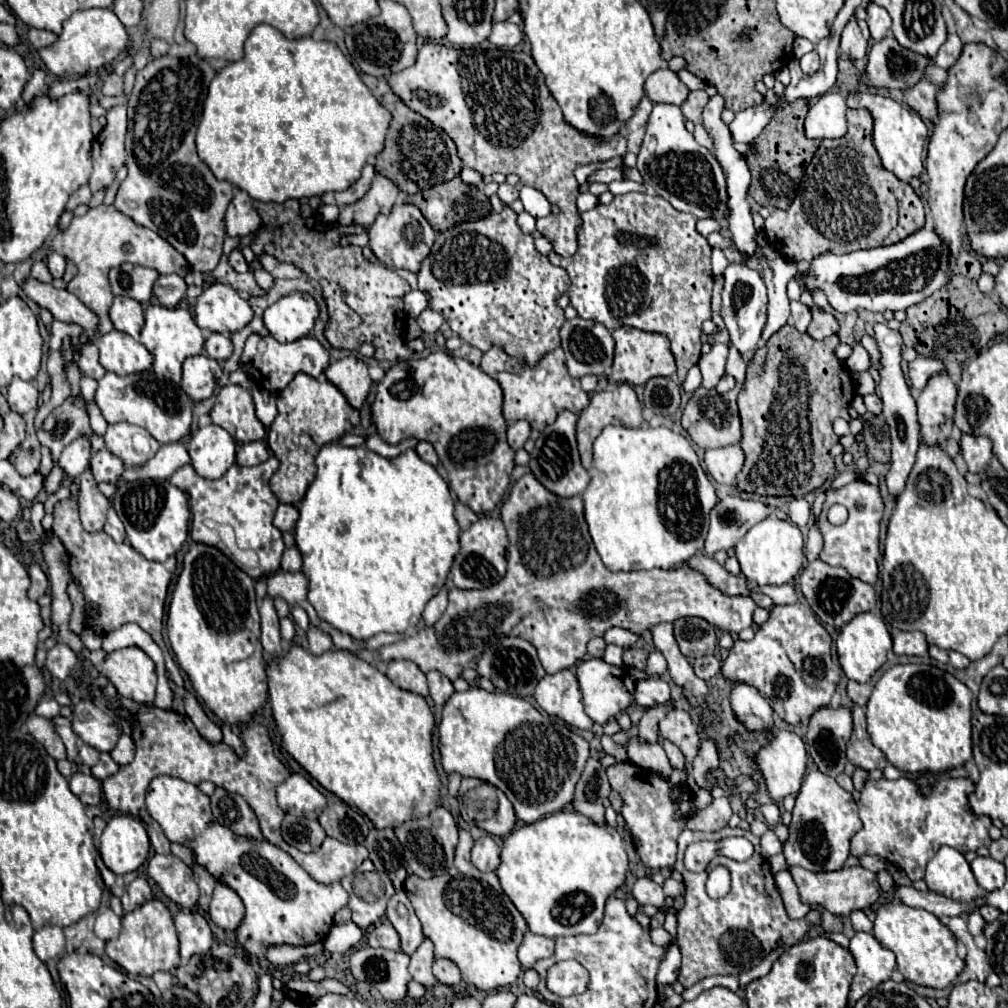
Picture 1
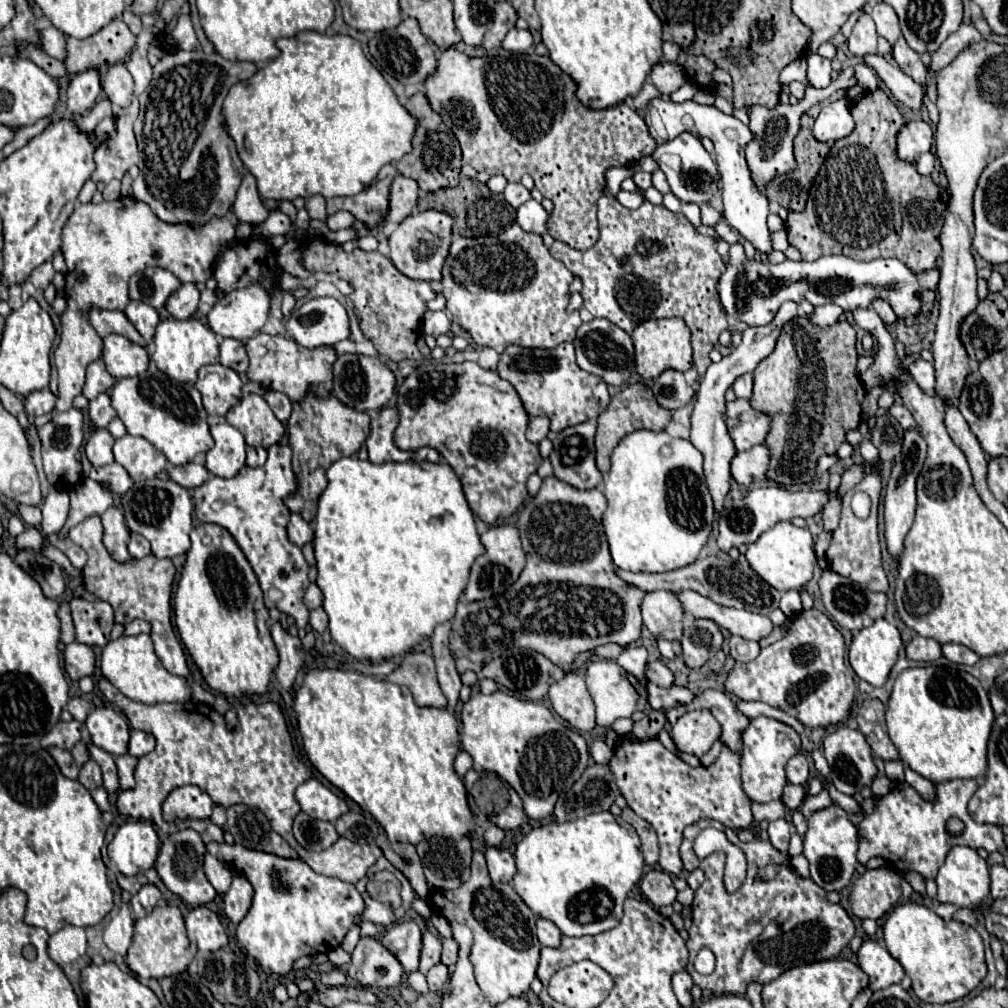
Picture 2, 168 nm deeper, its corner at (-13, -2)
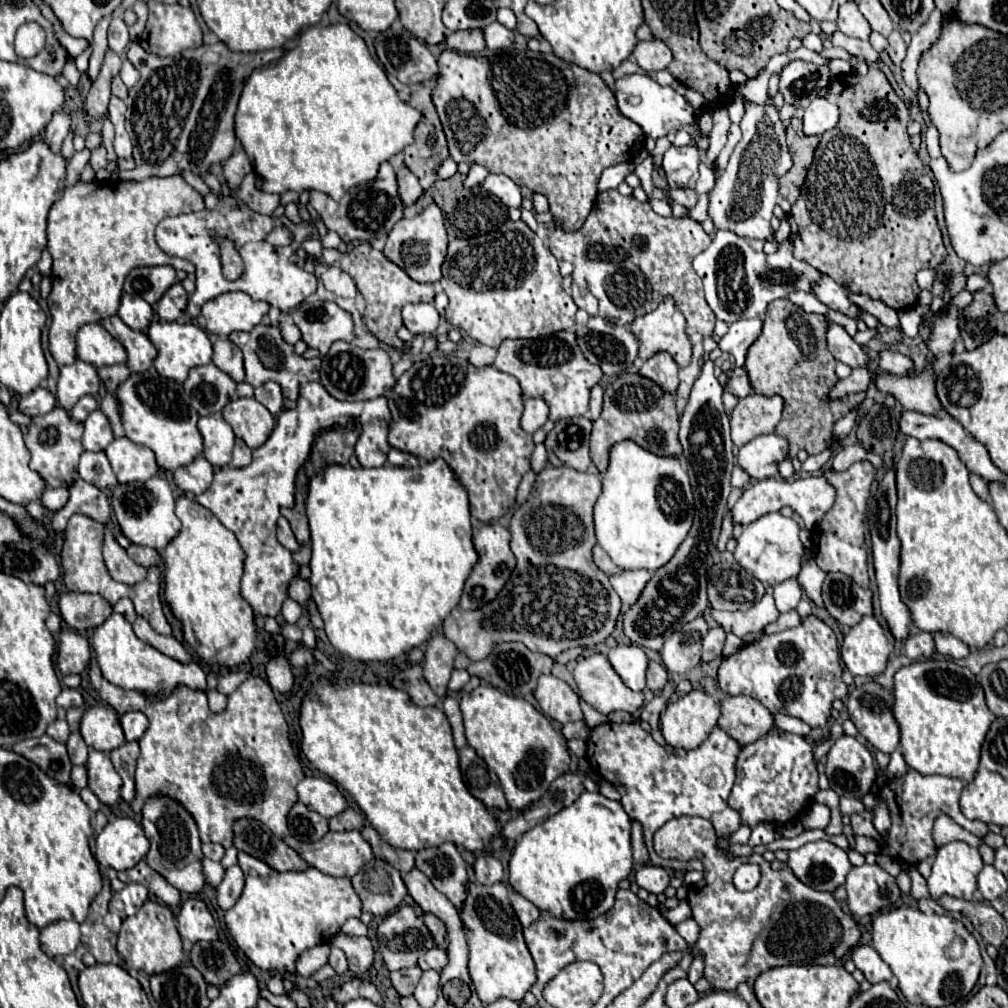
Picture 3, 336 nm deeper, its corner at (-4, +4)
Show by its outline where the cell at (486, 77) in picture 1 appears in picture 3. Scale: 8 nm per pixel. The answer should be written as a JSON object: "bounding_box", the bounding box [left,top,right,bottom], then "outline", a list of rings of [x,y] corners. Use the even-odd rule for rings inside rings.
{"bounding_box":[432,48,644,230],"outline":[[[508,48],[508,50],[500,50],[494,56],[470,56],[470,54],[460,54],[454,50],[444,50],[438,58],[438,66],[440,66],[440,78],[438,84],[434,88],[432,100],[434,106],[438,110],[438,116],[442,120],[444,126],[444,134],[448,140],[448,148],[450,148],[450,158],[454,162],[466,162],[466,164],[480,164],[484,166],[488,172],[494,174],[506,174],[510,180],[514,180],[518,186],[528,186],[532,192],[544,194],[550,202],[550,210],[554,214],[554,222],[560,222],[560,226],[564,230],[580,230],[584,220],[588,218],[592,204],[594,204],[594,192],[596,192],[596,184],[600,180],[600,174],[604,168],[616,166],[620,162],[632,162],[636,158],[636,154],[642,150],[644,146],[644,132],[642,128],[624,118],[618,108],[616,108],[616,100],[612,90],[604,84],[604,80],[598,74],[592,74],[576,64],[564,62],[562,58],[558,58],[556,54],[542,54],[542,52],[532,52],[532,50],[516,50],[516,48]]]}

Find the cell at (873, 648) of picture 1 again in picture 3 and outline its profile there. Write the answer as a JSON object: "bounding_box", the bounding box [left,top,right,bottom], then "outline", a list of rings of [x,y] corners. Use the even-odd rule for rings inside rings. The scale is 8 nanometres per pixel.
{"bounding_box":[840,616,892,676],"outline":[[[864,616],[844,636],[840,654],[854,676],[878,676],[884,672],[892,650],[892,640],[878,620],[874,616]]]}

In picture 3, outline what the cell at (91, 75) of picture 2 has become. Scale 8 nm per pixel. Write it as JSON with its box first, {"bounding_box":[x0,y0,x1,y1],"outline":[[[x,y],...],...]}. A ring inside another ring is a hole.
{"bounding_box":[44,112,70,154],"outline":[[[66,112],[54,114],[52,122],[48,124],[48,128],[44,132],[44,140],[48,142],[48,146],[52,146],[54,154],[60,152],[60,146],[62,146],[64,138],[68,136],[68,132],[70,132],[70,114],[66,114]]]}

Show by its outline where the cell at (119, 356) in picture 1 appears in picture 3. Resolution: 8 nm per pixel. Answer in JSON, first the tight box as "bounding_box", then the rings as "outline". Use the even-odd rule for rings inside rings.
{"bounding_box":[76,324,126,368],"outline":[[[84,324],[76,334],[76,356],[96,368],[124,364],[126,350],[102,324]]]}

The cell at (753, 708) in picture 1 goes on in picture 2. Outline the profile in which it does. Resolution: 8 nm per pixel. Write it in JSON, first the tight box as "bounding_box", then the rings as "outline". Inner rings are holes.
{"bounding_box":[741,716,801,802],"outline":[[[767,716],[751,718],[749,728],[745,728],[743,732],[743,756],[741,756],[741,780],[751,800],[757,800],[757,802],[781,800],[783,788],[787,784],[785,762],[797,754],[799,746],[801,746],[801,740],[797,732],[785,722],[779,722]]]}

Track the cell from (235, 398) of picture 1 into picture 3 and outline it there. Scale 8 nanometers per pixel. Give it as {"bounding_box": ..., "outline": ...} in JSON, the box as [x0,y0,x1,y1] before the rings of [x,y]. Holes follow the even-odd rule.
{"bounding_box":[222,398,274,448],"outline":[[[234,398],[222,416],[248,448],[262,446],[274,428],[274,416],[254,398]]]}

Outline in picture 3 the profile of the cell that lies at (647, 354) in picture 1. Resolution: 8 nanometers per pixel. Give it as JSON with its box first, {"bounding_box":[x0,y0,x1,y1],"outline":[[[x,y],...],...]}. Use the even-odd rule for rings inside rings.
{"bounding_box":[632,296,692,366],"outline":[[[664,296],[656,310],[636,318],[632,332],[640,340],[640,358],[668,352],[678,366],[690,364],[692,344],[686,336],[686,320],[672,296]]]}

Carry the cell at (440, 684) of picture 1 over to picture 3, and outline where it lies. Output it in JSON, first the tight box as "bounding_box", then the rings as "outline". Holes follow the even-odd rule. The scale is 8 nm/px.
{"bounding_box":[422,634,458,698],"outline":[[[434,634],[428,640],[426,660],[422,662],[424,678],[426,678],[426,682],[430,684],[430,688],[440,698],[446,696],[446,686],[448,686],[450,674],[454,670],[454,658],[456,658],[456,654],[458,654],[458,650],[456,650],[456,646],[448,638],[444,638],[440,634]]]}

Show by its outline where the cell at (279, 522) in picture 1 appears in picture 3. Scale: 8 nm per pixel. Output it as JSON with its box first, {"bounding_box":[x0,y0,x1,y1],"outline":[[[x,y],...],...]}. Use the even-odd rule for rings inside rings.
{"bounding_box":[278,518,300,552],"outline":[[[280,518],[280,520],[278,520],[278,542],[280,542],[284,548],[288,548],[290,552],[296,552],[296,550],[300,548],[300,544],[296,542],[296,538],[294,538],[294,534],[292,534],[290,524],[288,524],[286,518]]]}

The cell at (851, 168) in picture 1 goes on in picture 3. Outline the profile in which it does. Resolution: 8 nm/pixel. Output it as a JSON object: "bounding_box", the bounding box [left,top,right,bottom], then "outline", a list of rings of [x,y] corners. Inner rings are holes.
{"bounding_box":[788,66,946,310],"outline":[[[870,66],[866,76],[858,76],[858,74],[836,76],[836,78],[832,78],[828,90],[830,90],[828,100],[840,108],[840,122],[836,124],[836,128],[832,132],[826,132],[822,136],[822,140],[816,148],[816,154],[814,154],[814,162],[808,170],[808,178],[802,186],[802,194],[790,210],[788,220],[792,226],[790,238],[794,242],[794,256],[808,262],[810,266],[816,266],[820,272],[824,272],[830,278],[834,278],[836,282],[840,282],[840,286],[844,286],[852,294],[866,294],[872,300],[880,300],[894,310],[912,308],[912,306],[916,306],[918,294],[920,294],[920,286],[916,284],[916,272],[922,268],[934,268],[934,266],[942,264],[946,258],[946,248],[942,244],[942,232],[940,232],[936,216],[934,216],[934,184],[932,184],[930,176],[924,172],[924,166],[922,166],[918,154],[912,150],[910,138],[908,138],[908,132],[904,126],[904,102],[892,90],[890,82],[886,80],[886,74],[876,66]]]}

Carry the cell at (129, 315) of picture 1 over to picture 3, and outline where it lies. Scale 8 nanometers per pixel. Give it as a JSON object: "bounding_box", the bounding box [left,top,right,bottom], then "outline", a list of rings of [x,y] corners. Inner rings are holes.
{"bounding_box":[118,294,154,332],"outline":[[[124,294],[122,302],[120,302],[118,316],[122,318],[122,322],[126,326],[130,326],[132,330],[140,330],[142,332],[142,330],[146,330],[150,326],[154,310],[144,298],[132,296],[132,294]]]}

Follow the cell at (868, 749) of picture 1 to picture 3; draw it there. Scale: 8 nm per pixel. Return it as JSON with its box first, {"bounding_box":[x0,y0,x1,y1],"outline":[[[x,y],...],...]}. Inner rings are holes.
{"bounding_box":[846,682,900,754],"outline":[[[864,682],[848,696],[846,708],[858,732],[878,750],[892,754],[898,746],[900,732],[892,714],[892,692],[878,682]]]}

